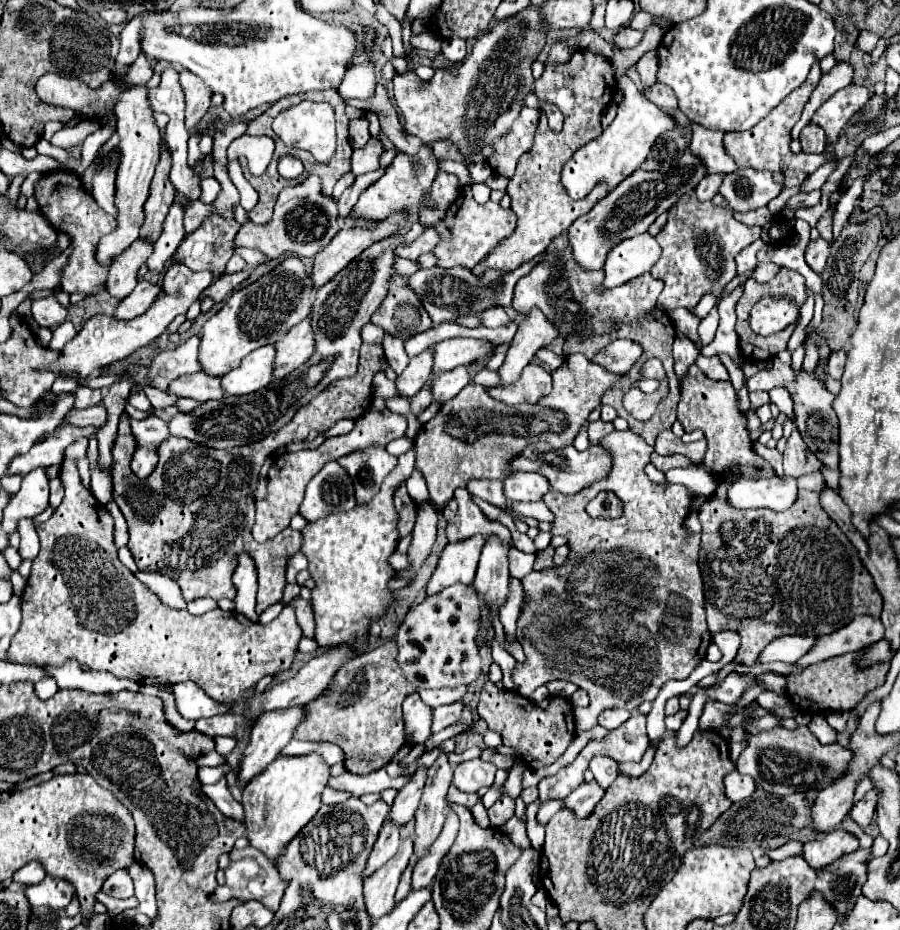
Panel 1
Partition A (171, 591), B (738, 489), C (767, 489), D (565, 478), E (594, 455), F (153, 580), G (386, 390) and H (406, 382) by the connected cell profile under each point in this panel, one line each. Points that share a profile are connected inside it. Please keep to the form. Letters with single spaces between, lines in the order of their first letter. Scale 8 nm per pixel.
A F
B C
D E
G
H

